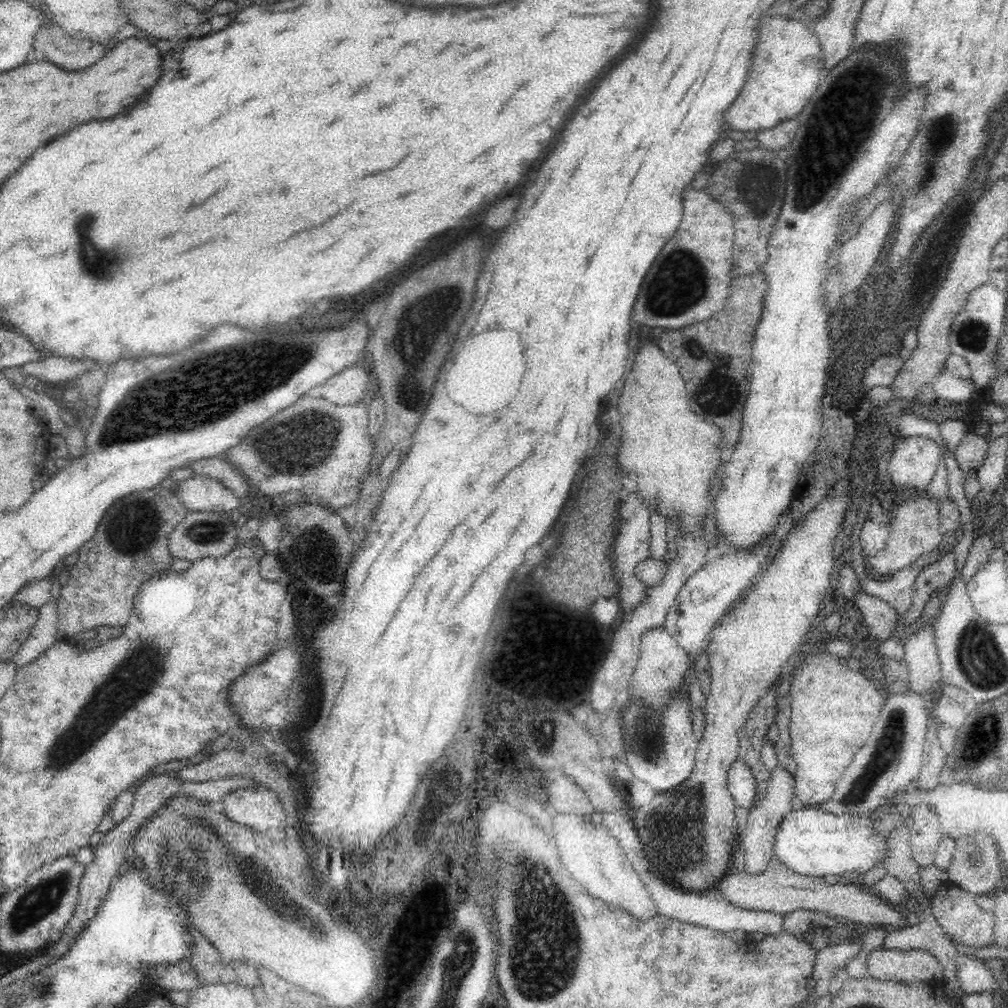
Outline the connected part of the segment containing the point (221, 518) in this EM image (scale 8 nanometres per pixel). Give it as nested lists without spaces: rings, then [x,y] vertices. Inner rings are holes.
[[[188,512],[172,530],[168,538],[168,550],[172,558],[194,562],[206,557],[218,558],[228,554],[237,544],[238,519],[234,515],[213,512]]]

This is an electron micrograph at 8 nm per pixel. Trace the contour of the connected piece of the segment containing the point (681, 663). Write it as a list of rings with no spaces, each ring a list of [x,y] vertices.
[[[663,625],[644,631],[641,638],[639,661],[634,669],[629,688],[629,699],[643,700],[653,708],[653,711],[658,712],[664,708],[668,694],[674,694],[676,690],[680,690],[685,672],[686,653],[680,649],[680,645],[669,630]]]

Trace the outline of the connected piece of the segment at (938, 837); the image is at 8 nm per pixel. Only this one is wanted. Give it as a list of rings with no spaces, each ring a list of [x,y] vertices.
[[[926,806],[914,808],[904,829],[909,831],[913,857],[918,866],[927,867],[933,864],[943,838],[934,812]]]

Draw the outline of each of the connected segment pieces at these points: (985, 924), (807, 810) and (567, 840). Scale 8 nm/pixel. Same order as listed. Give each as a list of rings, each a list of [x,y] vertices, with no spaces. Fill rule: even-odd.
[[[941,886],[938,888],[938,892],[933,894],[933,898],[930,899],[931,914],[940,923],[940,927],[944,929],[944,932],[951,938],[956,940],[964,946],[972,946],[972,948],[982,948],[992,945],[994,940],[994,916],[984,910],[981,910],[976,905],[976,893],[974,891],[965,891],[958,887],[952,888],[952,886]]]
[[[804,807],[801,810],[792,810],[784,819],[780,820],[780,824],[778,824],[778,828],[776,828],[776,837],[773,845],[773,853],[772,858],[778,859],[782,865],[786,865],[788,869],[794,871],[794,873],[798,873],[800,875],[810,875],[813,877],[824,878],[826,876],[836,876],[836,874],[856,874],[860,872],[870,872],[874,864],[878,864],[878,862],[882,862],[882,858],[886,858],[886,850],[887,850],[887,838],[890,836],[889,832],[886,832],[886,836],[882,837],[878,832],[874,833],[874,823],[875,819],[878,819],[879,815],[870,814],[868,816],[833,816],[832,814],[827,814],[823,812],[817,807]]]
[[[558,814],[554,816],[554,832],[556,846],[558,852],[562,852],[564,866],[568,868],[572,878],[578,880],[588,890],[588,894],[598,896],[608,904],[614,904],[615,908],[624,909],[641,922],[658,916],[653,897],[638,877],[638,873],[634,871],[632,863],[626,858],[616,838],[608,834],[606,827],[582,822],[582,818],[574,814]]]

